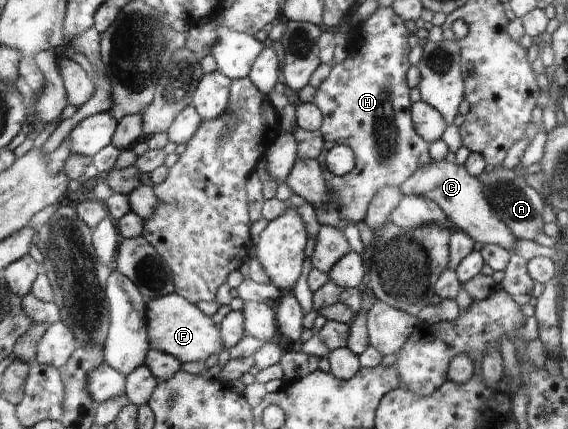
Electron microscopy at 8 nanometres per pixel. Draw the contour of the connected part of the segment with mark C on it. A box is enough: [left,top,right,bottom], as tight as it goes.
[399,159,517,255]

